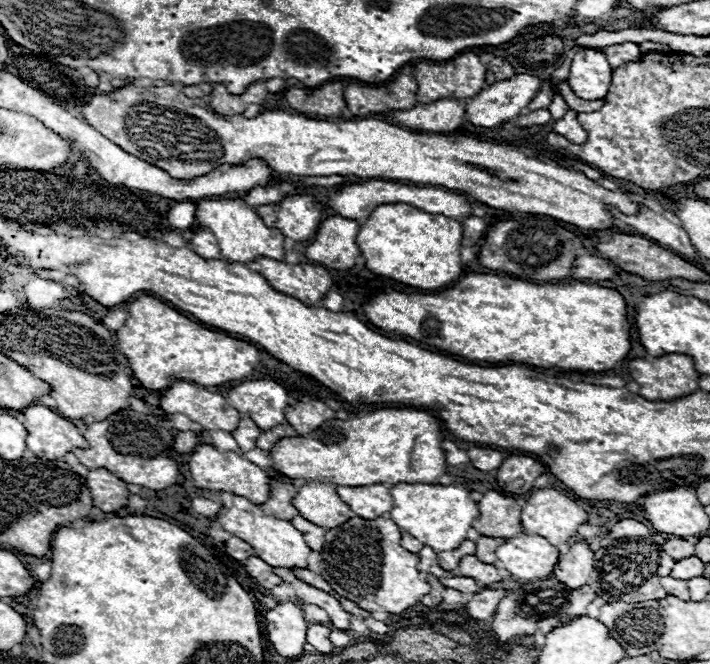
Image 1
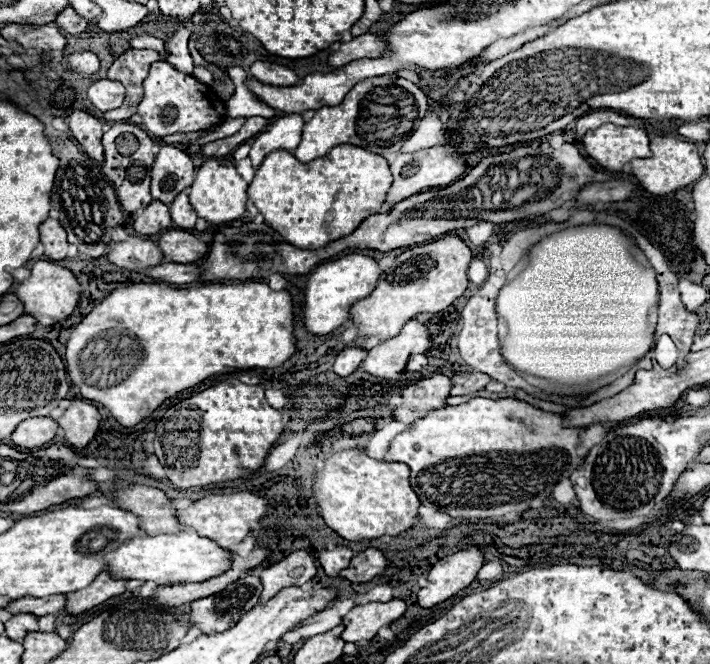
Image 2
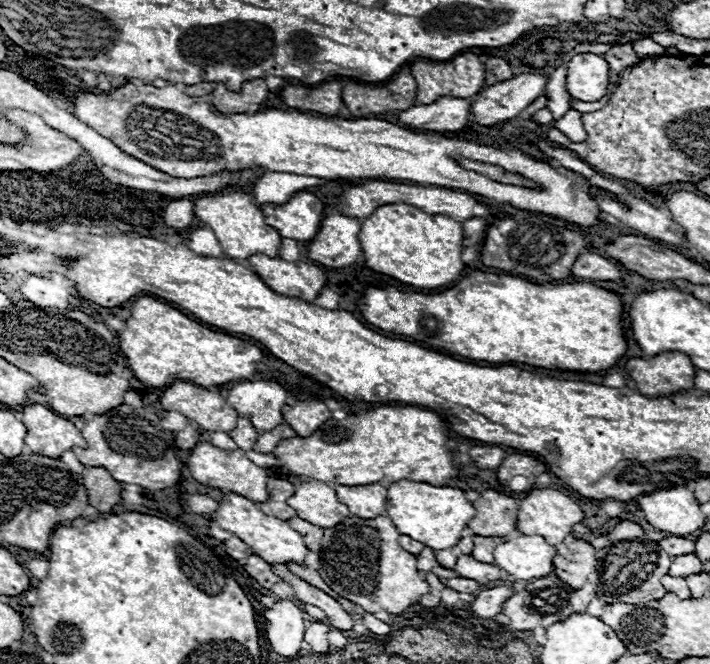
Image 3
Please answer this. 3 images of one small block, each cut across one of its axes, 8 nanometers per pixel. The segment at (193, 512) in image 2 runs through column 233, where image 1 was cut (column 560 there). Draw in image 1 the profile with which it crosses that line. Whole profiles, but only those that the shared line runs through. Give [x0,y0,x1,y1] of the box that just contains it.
[522,490,588,544]

